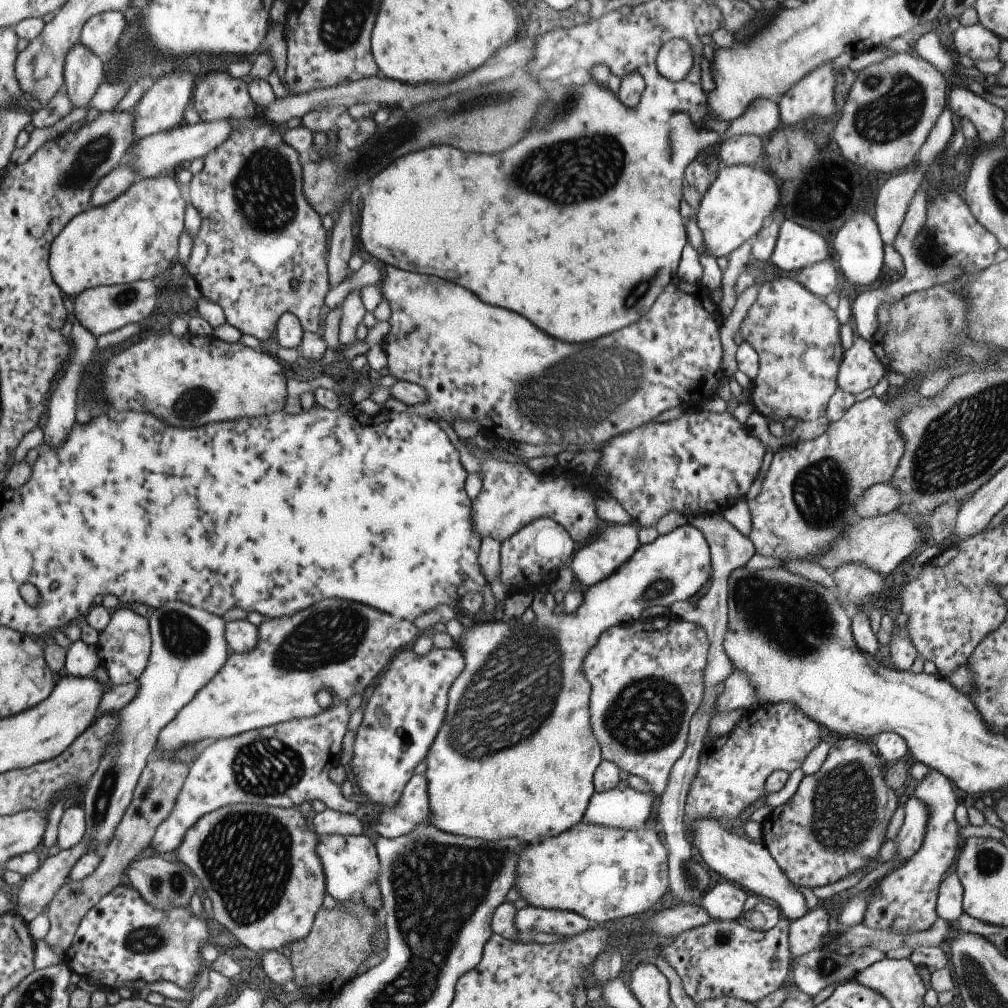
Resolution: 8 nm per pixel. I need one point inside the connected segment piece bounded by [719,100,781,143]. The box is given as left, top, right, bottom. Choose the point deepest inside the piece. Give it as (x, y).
(761, 117)

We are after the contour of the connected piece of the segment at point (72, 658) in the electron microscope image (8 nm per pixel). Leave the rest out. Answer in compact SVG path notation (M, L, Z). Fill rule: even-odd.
M79 638L71 642L66 649L63 673L75 676L75 678L87 678L93 675L98 665L95 646L87 646Z

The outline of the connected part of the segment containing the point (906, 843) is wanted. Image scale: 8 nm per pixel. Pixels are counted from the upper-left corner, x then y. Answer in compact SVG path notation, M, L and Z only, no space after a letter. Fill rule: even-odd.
M911 796L904 805L904 820L895 836L895 860L905 860L917 852L923 844L925 836L925 822L927 822L927 808L915 796Z

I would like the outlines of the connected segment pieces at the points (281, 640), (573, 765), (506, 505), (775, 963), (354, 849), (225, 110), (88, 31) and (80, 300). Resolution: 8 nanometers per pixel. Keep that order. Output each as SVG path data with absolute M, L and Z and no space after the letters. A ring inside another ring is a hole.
M337 598L319 600L291 616L265 618L256 627L258 644L255 644L255 648L245 654L228 652L227 660L219 668L219 672L210 678L203 688L199 688L195 696L175 714L175 718L165 724L165 728L157 734L155 755L169 757L177 754L177 750L187 744L195 746L202 740L221 740L247 730L321 714L323 709L317 705L315 694L322 688L329 690L337 702L345 703L353 694L362 694L371 684L371 680L382 674L391 658L401 648L411 647L413 640L417 638L418 630L409 620L398 619L365 604L349 600L343 602Z
M689 522L675 527L670 532L657 535L653 542L639 545L637 550L627 558L623 566L619 566L611 576L605 580L587 586L586 591L581 592L582 602L571 612L566 614L554 603L552 593L541 592L535 594L530 604L531 610L535 616L534 620L525 625L520 619L512 619L509 622L503 620L494 620L492 617L486 617L481 620L474 620L474 616L461 616L455 609L455 619L460 623L462 632L455 643L455 647L463 656L463 670L459 676L453 680L451 688L447 690L447 708L443 714L443 722L435 734L434 742L431 742L429 750L425 755L426 771L423 773L427 780L427 813L426 819L429 824L435 826L440 832L445 831L452 835L464 836L465 838L475 839L478 843L495 843L499 838L517 838L521 842L539 842L539 838L551 838L557 836L560 832L569 830L574 824L577 824L583 818L583 812L587 808L587 802L594 792L592 776L595 768L602 758L600 757L600 748L595 740L591 722L589 722L589 712L587 706L590 697L590 684L585 680L581 672L581 662L585 654L597 644L597 639L605 630L612 626L619 626L623 622L639 621L639 614L645 608L650 606L670 607L673 602L685 600L692 597L703 584L707 584L707 578L711 570L709 562L709 548L705 542L702 532L691 525Z
M443 421L437 425L445 432L449 442L459 453L459 463L467 474L479 471L481 489L474 500L471 500L471 524L477 532L479 540L491 537L503 544L507 538L515 534L523 525L535 518L551 518L563 526L573 542L585 543L594 537L601 524L595 514L594 497L587 492L587 486L579 486L577 480L567 478L565 468L551 473L535 474L527 468L527 460L508 462L500 458L477 459L460 443L460 438L451 426Z
M783 917L765 932L744 927L740 922L717 919L680 932L671 944L659 947L659 956L675 970L683 992L694 1003L729 996L755 1004L786 982L790 956L788 928L789 922Z
M329 834L321 836L315 846L315 854L323 866L323 878L325 890L335 901L347 900L353 894L363 894L367 886L376 880L379 874L379 864L374 844L369 838L362 834L355 836L341 836L339 834Z
M210 71L199 76L194 83L193 96L190 99L191 104L188 104L190 108L193 108L197 114L199 114L199 122L211 122L212 120L227 120L231 124L231 132L227 136L227 140L223 140L219 146L216 146L211 152L208 152L201 159L203 160L203 166L198 173L191 176L188 183L189 202L191 206L197 210L197 214L200 216L200 226L197 236L193 238L191 245L191 254L189 254L189 260L185 264L184 268L187 275L190 276L201 294L201 297L207 298L209 302L214 302L223 311L224 319L227 324L230 324L238 330L240 334L250 334L257 338L257 340L267 340L273 330L275 330L276 322L283 313L291 313L302 326L304 332L313 332L313 334L321 331L321 319L323 317L321 313L321 307L325 302L325 293L328 289L328 276L326 272L326 260L327 260L327 234L323 230L319 216L317 212L307 204L306 198L302 191L301 180L301 165L299 162L298 152L293 150L290 146L287 146L283 142L282 133L283 129L277 128L275 124L267 124L265 119L259 116L260 107L255 105L249 98L247 85L242 78L232 78L227 74L227 71Z
M115 11L100 12L83 24L78 41L91 54L105 58L116 50L119 36L127 28L129 17L126 15Z
M150 280L88 288L71 300L72 314L79 326L83 326L91 336L98 337L150 315L155 304L155 290L155 284Z

